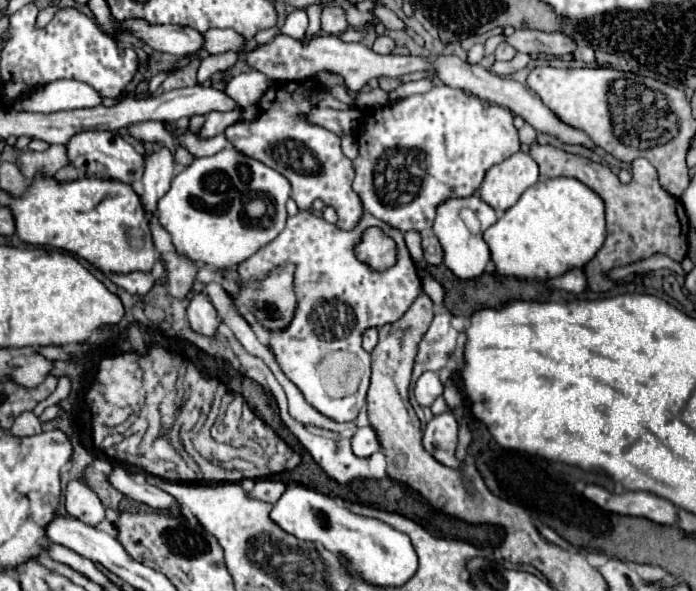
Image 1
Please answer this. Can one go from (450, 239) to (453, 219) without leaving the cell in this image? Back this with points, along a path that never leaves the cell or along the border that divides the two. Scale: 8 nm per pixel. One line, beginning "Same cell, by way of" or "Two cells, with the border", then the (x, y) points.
Same cell, by way of (446, 227)

